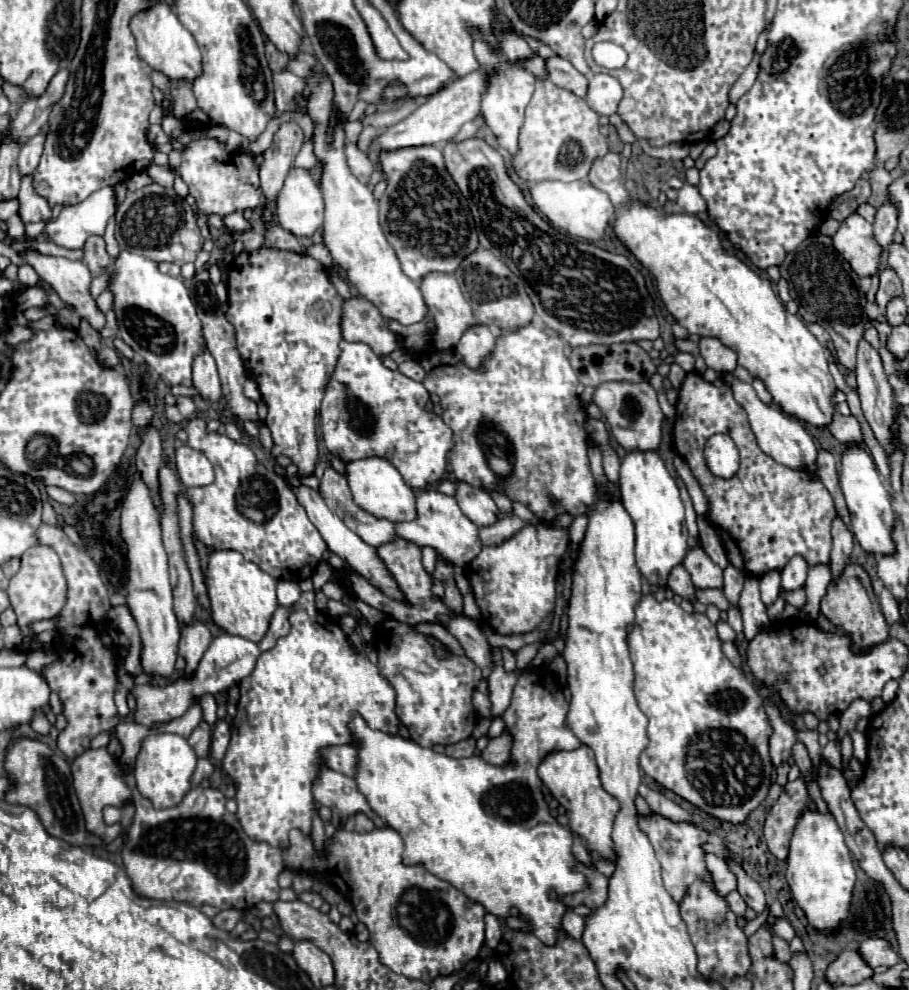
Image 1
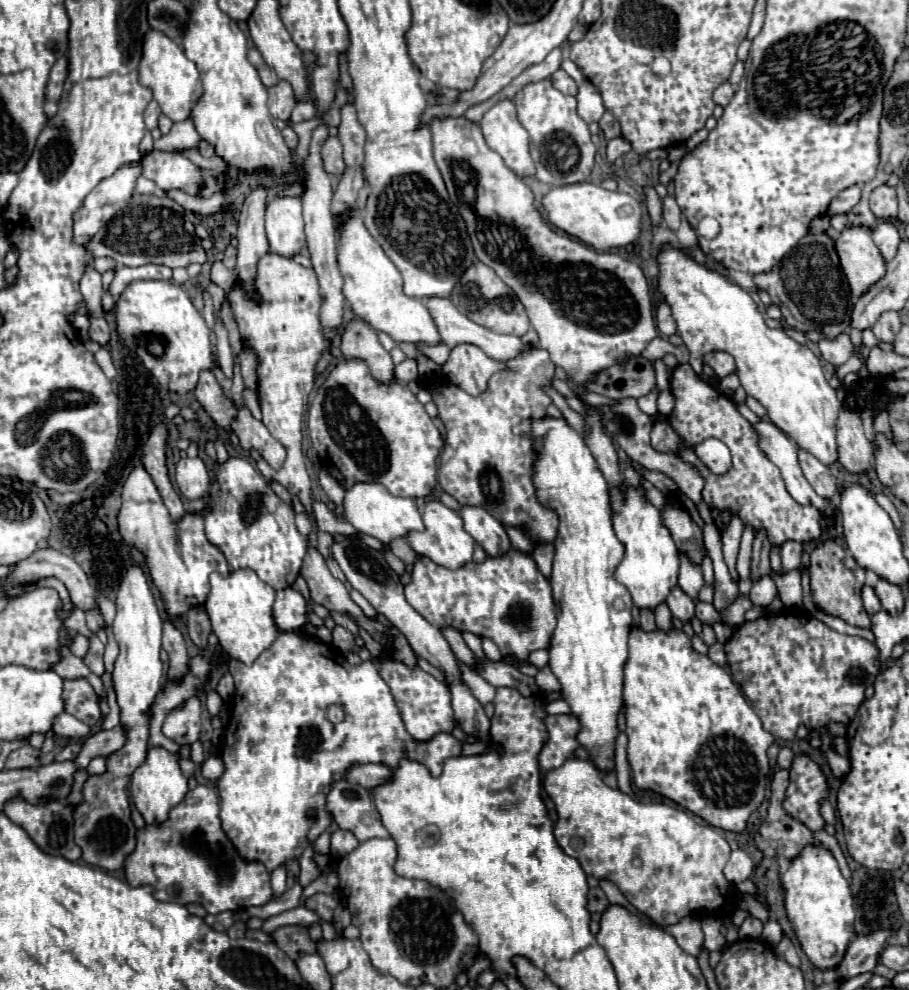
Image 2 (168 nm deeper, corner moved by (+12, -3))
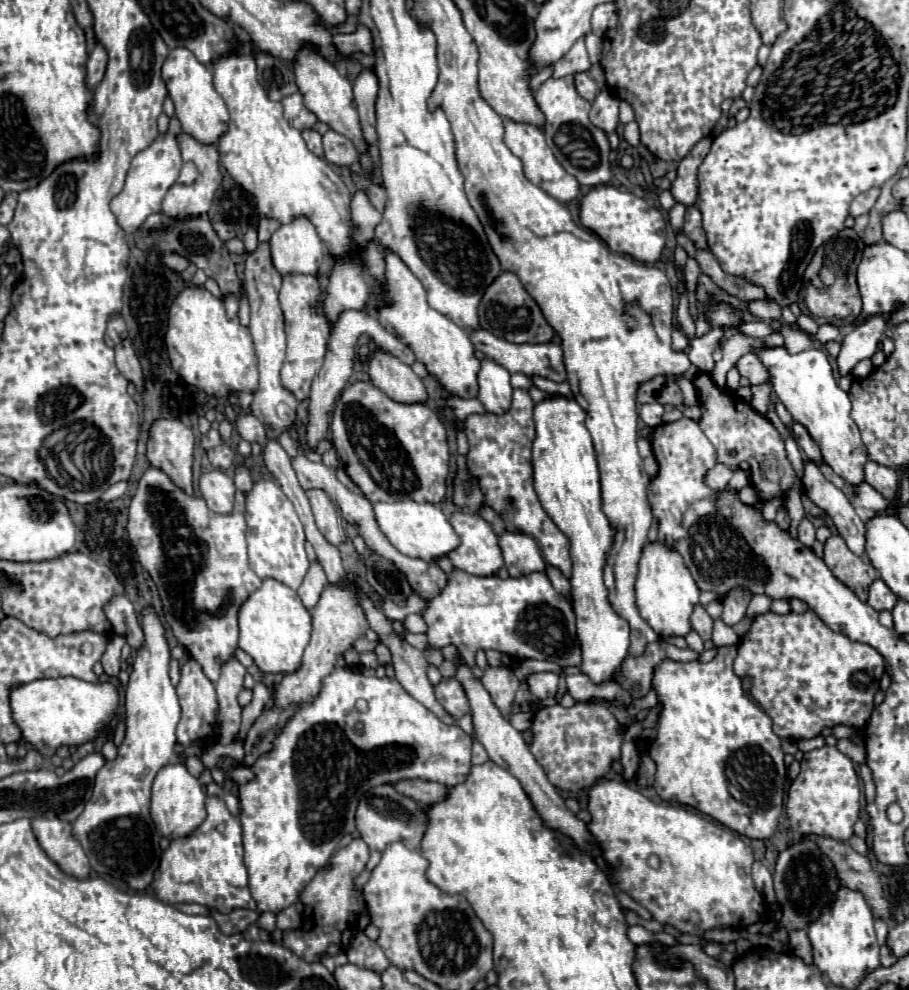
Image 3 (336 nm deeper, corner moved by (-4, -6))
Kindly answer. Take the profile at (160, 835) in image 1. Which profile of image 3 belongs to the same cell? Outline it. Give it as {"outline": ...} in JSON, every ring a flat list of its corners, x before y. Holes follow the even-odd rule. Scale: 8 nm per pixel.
{"outline":[[216,796,206,798,206,812,206,820,194,834,170,842,170,848,162,854,160,868,156,870,152,890,162,902,194,902,216,908,222,914,228,914,234,908,250,908,240,818,230,814,224,800]]}

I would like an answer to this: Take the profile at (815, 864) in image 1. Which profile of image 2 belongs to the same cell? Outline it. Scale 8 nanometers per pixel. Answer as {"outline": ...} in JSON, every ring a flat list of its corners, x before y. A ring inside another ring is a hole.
{"outline":[[808,843,790,867,780,875,780,887,784,891,784,905,794,933,808,955,808,959,820,969,836,967,854,937,854,907,848,881,840,873,840,867,824,845]]}

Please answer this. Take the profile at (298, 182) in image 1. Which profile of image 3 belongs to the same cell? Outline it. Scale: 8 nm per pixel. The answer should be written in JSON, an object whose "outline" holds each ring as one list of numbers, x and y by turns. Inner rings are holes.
{"outline":[[304,216,292,224,280,226,270,238,270,254,276,270,286,274,318,274,320,260,324,256,324,244,316,234,316,228]]}

